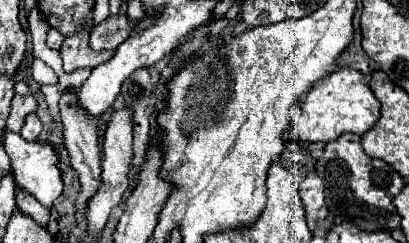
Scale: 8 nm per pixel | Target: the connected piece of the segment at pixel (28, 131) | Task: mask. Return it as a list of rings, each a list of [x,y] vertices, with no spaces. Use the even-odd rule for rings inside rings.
[[[29,113],[29,115],[25,117],[25,125],[23,125],[23,129],[19,131],[19,135],[21,135],[25,141],[35,141],[39,133],[41,133],[41,121],[39,121],[37,113]]]

